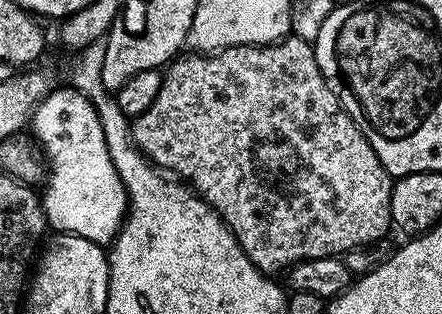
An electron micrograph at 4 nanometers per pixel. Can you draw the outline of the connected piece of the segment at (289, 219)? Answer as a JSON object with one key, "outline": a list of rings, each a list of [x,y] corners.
{"outline":[[[290,35],[275,44],[232,46],[205,55],[190,53],[190,56],[184,56],[175,58],[165,68],[162,87],[156,93],[154,100],[139,115],[133,116],[130,135],[134,139],[135,147],[155,167],[189,185],[194,194],[206,200],[222,216],[226,228],[236,237],[236,241],[244,249],[252,265],[256,265],[263,273],[274,273],[270,271],[282,273],[295,267],[300,261],[333,255],[342,257],[352,249],[387,238],[386,230],[391,230],[392,227],[390,198],[394,179],[384,169],[380,157],[372,149],[372,145],[366,140],[356,121],[352,121],[350,114],[340,105],[336,93],[332,93],[324,73],[320,73],[313,44],[308,39]]]}

